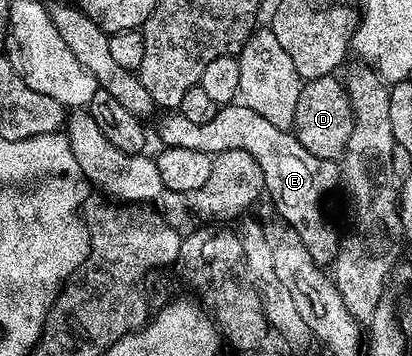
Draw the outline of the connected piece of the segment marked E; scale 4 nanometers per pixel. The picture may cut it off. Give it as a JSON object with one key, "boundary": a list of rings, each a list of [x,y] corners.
{"boundary":[[[242,103],[220,107],[210,123],[192,123],[178,111],[167,111],[162,116],[159,137],[166,147],[189,147],[193,151],[205,151],[212,155],[221,151],[249,151],[249,155],[253,155],[261,166],[266,196],[271,196],[276,211],[283,216],[280,218],[301,235],[301,241],[309,247],[309,255],[313,255],[318,265],[327,267],[334,262],[341,234],[327,218],[327,209],[323,204],[341,181],[341,169],[336,162],[317,159],[313,151],[305,151],[294,132],[273,127],[269,119],[257,115],[257,111]]]}

